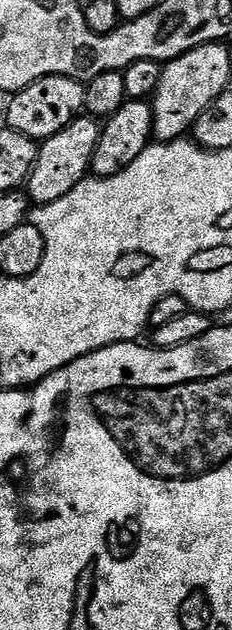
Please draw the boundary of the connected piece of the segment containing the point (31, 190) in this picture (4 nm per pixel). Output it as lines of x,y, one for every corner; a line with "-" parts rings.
81,116
74,119
62,132
43,139
32,175
26,183
26,193
35,205
45,206
54,200
62,200
66,192
70,192
78,183
89,177
94,148
100,139
101,129
101,123
97,119

